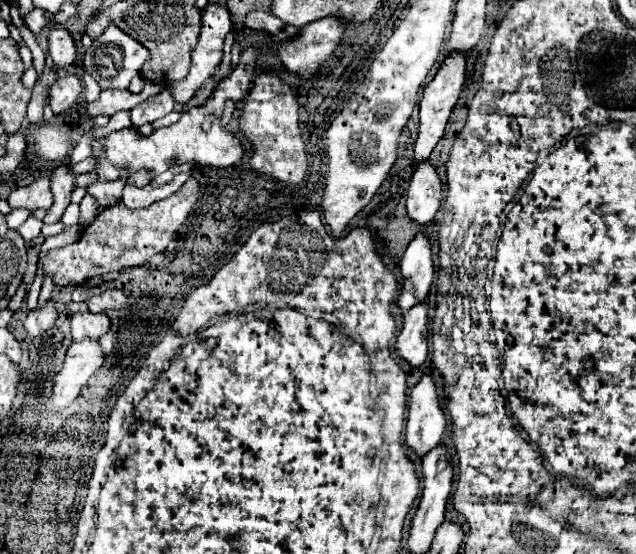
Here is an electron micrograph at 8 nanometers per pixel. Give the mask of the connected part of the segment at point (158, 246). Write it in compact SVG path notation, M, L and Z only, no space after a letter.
M194 179L186 181L174 195L152 203L144 209L128 209L124 203L106 207L82 231L80 239L68 247L52 249L44 259L44 273L52 275L56 285L82 285L104 273L122 271L128 267L146 265L152 255L166 251L188 213L199 199L200 184Z

